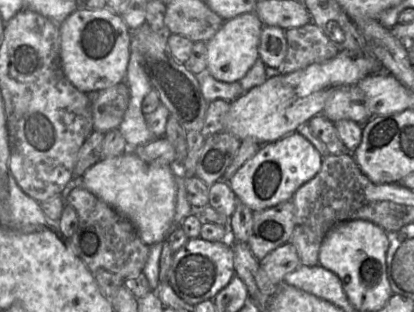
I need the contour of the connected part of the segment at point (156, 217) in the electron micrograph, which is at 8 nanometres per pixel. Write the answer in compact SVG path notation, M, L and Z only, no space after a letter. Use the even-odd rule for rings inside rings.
M128 149L120 156L103 158L95 163L85 171L77 184L129 219L147 246L164 242L173 228L177 194L173 165L147 163L134 150Z

